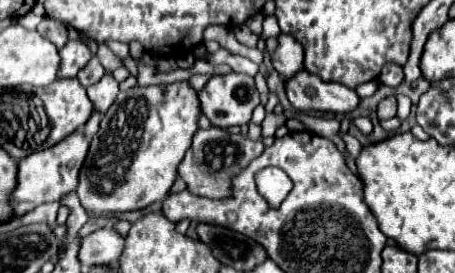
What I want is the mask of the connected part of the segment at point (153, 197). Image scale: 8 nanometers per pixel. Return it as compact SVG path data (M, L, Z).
M187 82L167 86L135 86L119 92L113 106L101 118L85 164L79 172L77 194L81 206L95 216L143 210L163 200L175 178L177 166L191 146L201 114L195 90Z

